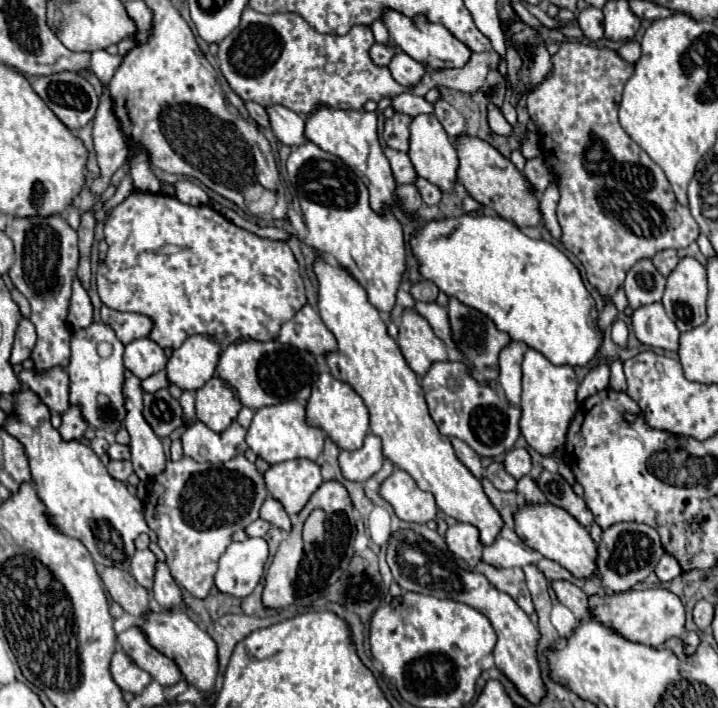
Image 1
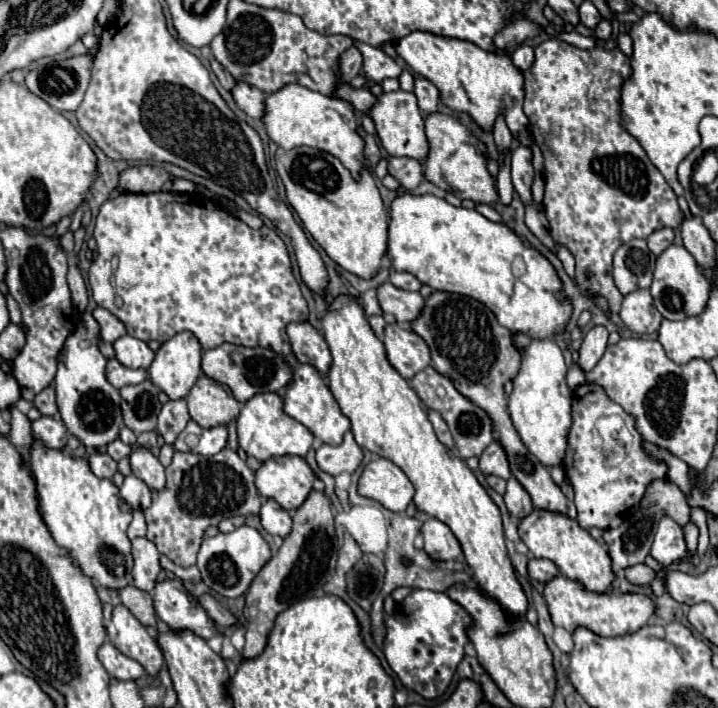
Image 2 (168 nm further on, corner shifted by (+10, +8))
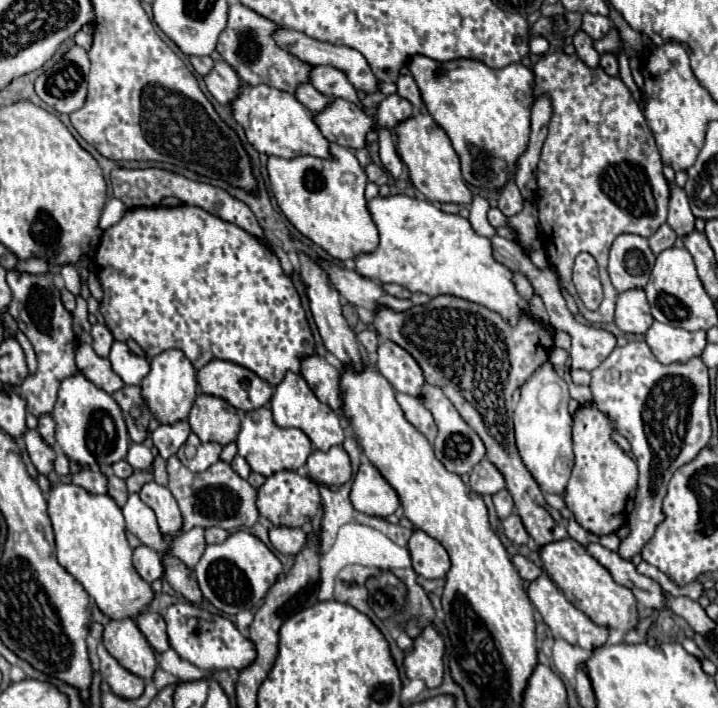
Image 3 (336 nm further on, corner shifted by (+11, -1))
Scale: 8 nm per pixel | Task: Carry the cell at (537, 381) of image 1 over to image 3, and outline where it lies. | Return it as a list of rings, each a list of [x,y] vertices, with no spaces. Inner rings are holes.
[[[547,360],[521,386],[521,398],[519,398],[519,404],[517,404],[515,414],[513,414],[515,440],[517,440],[519,456],[523,458],[523,464],[533,474],[533,478],[537,480],[539,488],[543,492],[563,494],[563,490],[567,486],[567,480],[571,476],[571,468],[573,468],[573,448],[571,448],[571,414],[569,414],[567,406],[569,406],[569,388],[567,388],[567,382],[563,378],[559,378],[559,374],[555,372],[553,364]]]

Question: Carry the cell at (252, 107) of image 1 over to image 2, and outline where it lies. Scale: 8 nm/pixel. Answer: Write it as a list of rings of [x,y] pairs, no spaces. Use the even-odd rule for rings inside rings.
[[[210,59],[210,67],[212,67],[212,71],[214,71],[214,75],[218,77],[218,81],[220,81],[220,85],[226,89],[226,91],[230,91],[232,87],[234,87],[234,77],[216,61],[216,59]]]

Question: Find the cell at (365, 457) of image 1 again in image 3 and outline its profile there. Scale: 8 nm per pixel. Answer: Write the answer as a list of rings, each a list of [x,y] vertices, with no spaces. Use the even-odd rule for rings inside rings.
[[[333,446],[329,452],[315,450],[307,460],[307,472],[313,480],[327,486],[343,486],[351,480],[351,460],[343,446]]]

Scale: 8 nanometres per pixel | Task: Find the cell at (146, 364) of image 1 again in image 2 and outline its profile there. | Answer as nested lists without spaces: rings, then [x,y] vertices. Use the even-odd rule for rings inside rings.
[[[124,335],[114,341],[114,353],[116,353],[116,359],[130,369],[148,369],[154,359],[154,353],[150,351],[150,347],[144,341],[130,335]]]

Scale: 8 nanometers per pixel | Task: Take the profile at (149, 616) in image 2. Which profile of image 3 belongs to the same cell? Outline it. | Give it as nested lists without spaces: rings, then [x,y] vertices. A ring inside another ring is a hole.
[[[145,610],[145,612],[135,616],[135,622],[137,622],[139,630],[149,640],[149,644],[153,646],[155,652],[165,652],[169,648],[169,640],[167,640],[167,632],[165,632],[165,622],[163,622],[161,614]]]

